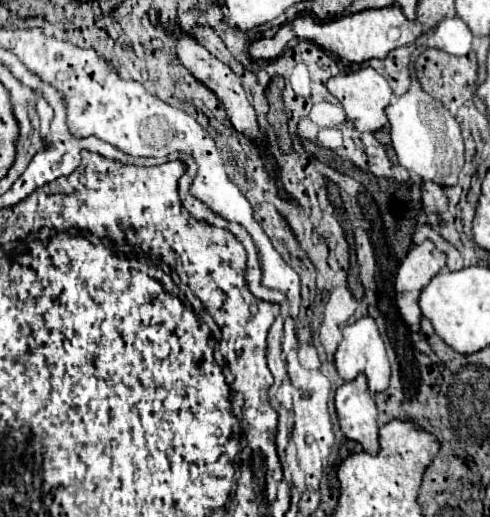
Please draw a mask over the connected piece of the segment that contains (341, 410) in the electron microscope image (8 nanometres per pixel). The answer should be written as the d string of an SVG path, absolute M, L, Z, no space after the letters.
M363 374L337 388L335 408L341 432L349 440L359 442L365 452L377 454L379 452L377 408L367 390L367 378Z

